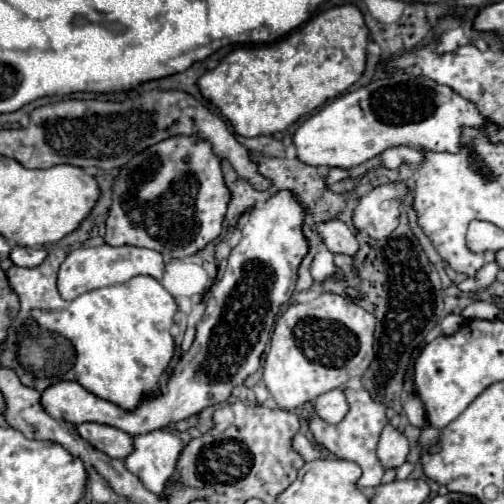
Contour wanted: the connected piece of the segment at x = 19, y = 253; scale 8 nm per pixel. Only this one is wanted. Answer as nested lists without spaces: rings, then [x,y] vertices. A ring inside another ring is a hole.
[[[14,247],[12,253],[10,253],[10,259],[18,267],[36,267],[46,259],[46,255],[48,255],[48,251],[44,251],[40,247],[36,247],[36,249],[32,249],[32,247]]]

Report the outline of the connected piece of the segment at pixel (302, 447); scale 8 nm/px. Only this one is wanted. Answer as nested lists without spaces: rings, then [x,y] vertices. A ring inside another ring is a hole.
[[[298,433],[298,435],[294,437],[294,449],[296,449],[306,461],[314,461],[314,459],[320,459],[320,457],[322,457],[322,449],[320,449],[312,439],[308,439],[308,437],[302,435],[302,433]]]

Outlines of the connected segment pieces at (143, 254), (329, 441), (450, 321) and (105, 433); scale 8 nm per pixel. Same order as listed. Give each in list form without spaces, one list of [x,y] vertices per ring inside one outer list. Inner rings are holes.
[[[100,245],[100,247],[76,247],[70,251],[70,255],[64,259],[60,273],[58,273],[58,291],[64,299],[74,299],[86,291],[108,287],[116,283],[126,283],[136,275],[150,275],[154,279],[164,277],[166,261],[160,253],[152,249],[142,247],[112,247],[112,245]]]
[[[344,389],[344,393],[346,393],[348,403],[350,403],[350,411],[344,417],[344,421],[340,421],[338,425],[330,425],[330,423],[324,423],[322,419],[318,419],[314,415],[310,419],[310,431],[314,433],[316,441],[322,447],[326,447],[330,453],[334,453],[340,459],[354,461],[362,467],[362,477],[358,481],[358,487],[362,487],[362,489],[364,487],[376,487],[376,485],[380,485],[380,479],[384,475],[384,469],[376,457],[376,445],[378,445],[378,437],[380,437],[384,425],[388,423],[386,405],[374,401],[366,389],[358,389],[358,391]]]
[[[448,315],[438,327],[440,327],[440,335],[452,335],[460,329],[460,325],[464,325],[464,317],[462,315]]]
[[[84,423],[84,425],[76,425],[76,431],[90,445],[94,445],[96,449],[100,449],[102,453],[114,459],[124,459],[132,451],[132,437],[116,427],[100,425],[100,423]]]

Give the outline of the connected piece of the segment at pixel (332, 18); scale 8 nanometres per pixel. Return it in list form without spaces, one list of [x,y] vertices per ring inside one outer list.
[[[334,7],[306,21],[280,41],[234,49],[216,69],[204,73],[196,85],[202,97],[216,105],[232,123],[238,135],[272,135],[288,129],[302,115],[312,113],[354,85],[366,67],[368,41],[368,29],[358,7]]]

